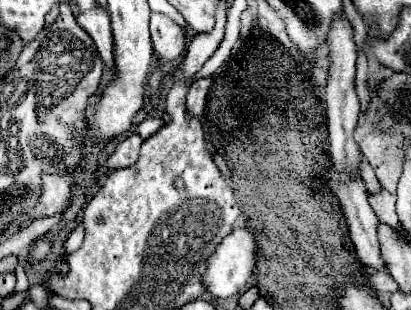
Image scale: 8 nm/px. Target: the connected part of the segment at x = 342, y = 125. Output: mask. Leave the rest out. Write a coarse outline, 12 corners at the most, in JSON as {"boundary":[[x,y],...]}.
{"boundary":[[332,23],[328,139],[340,173],[358,169],[352,25]]}

